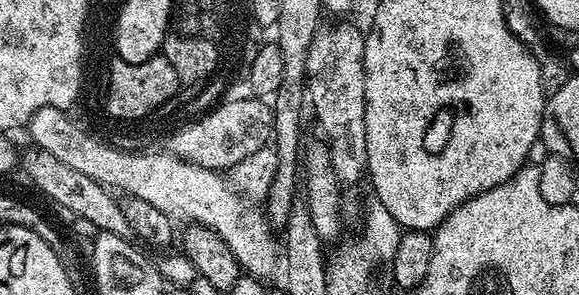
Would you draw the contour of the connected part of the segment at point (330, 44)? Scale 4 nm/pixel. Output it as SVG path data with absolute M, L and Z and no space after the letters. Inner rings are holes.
M338 21L335 27L323 26L308 49L306 74L308 76L308 103L314 106L314 115L318 118L321 138L330 150L332 169L343 184L354 183L367 174L366 169L366 126L364 125L364 38L363 28L353 27L350 23Z

